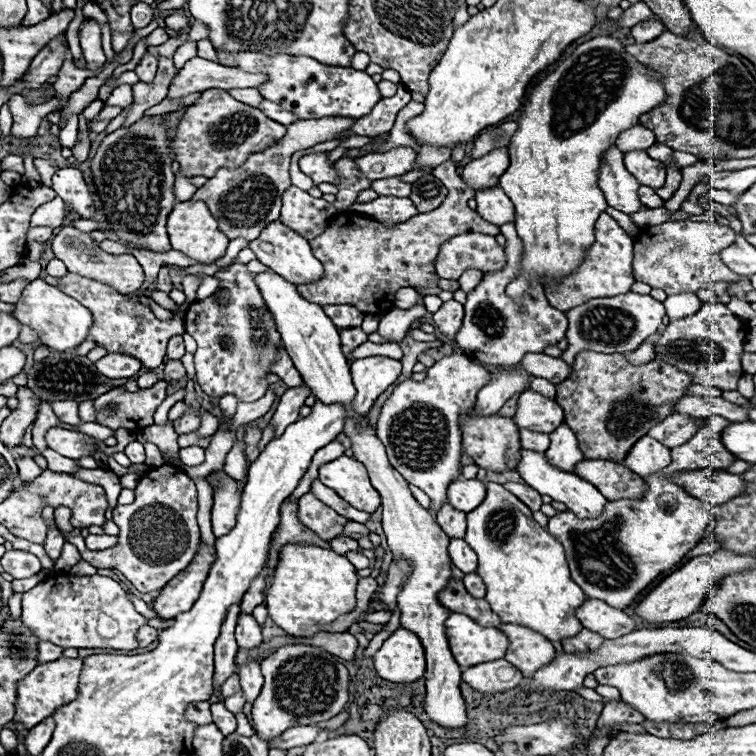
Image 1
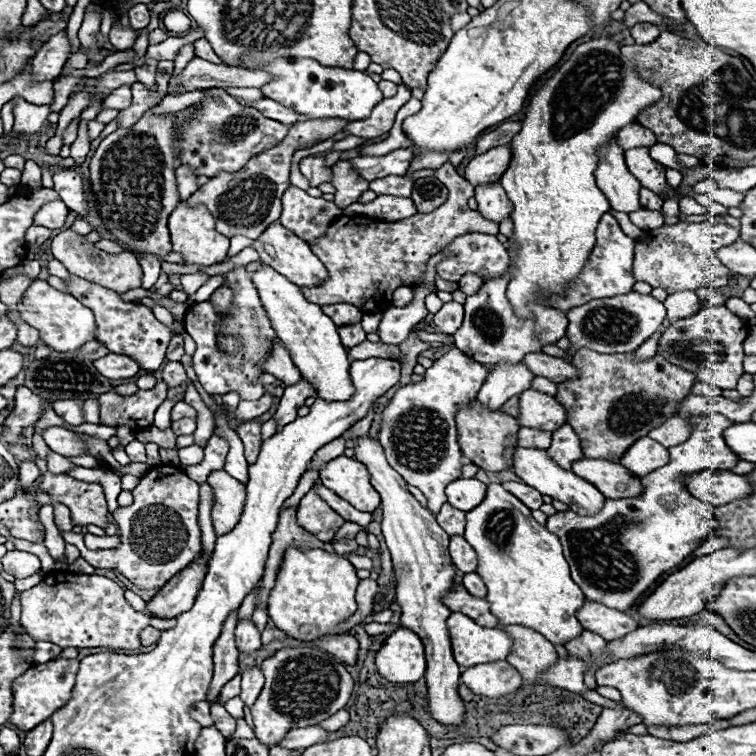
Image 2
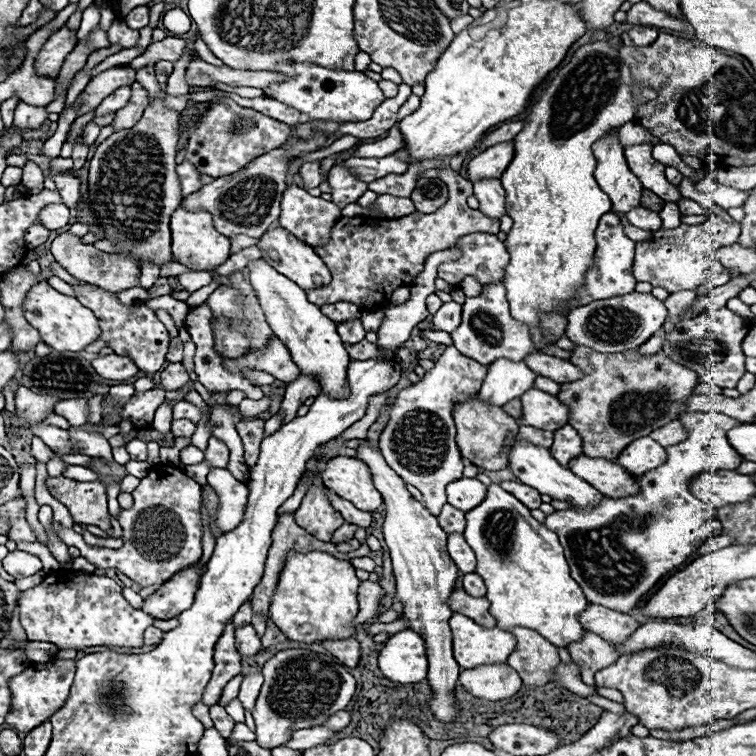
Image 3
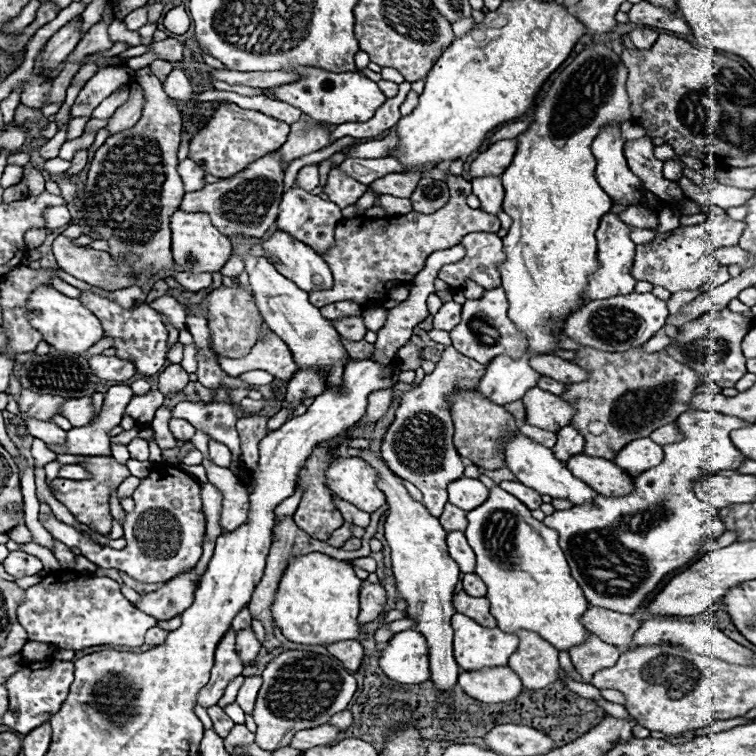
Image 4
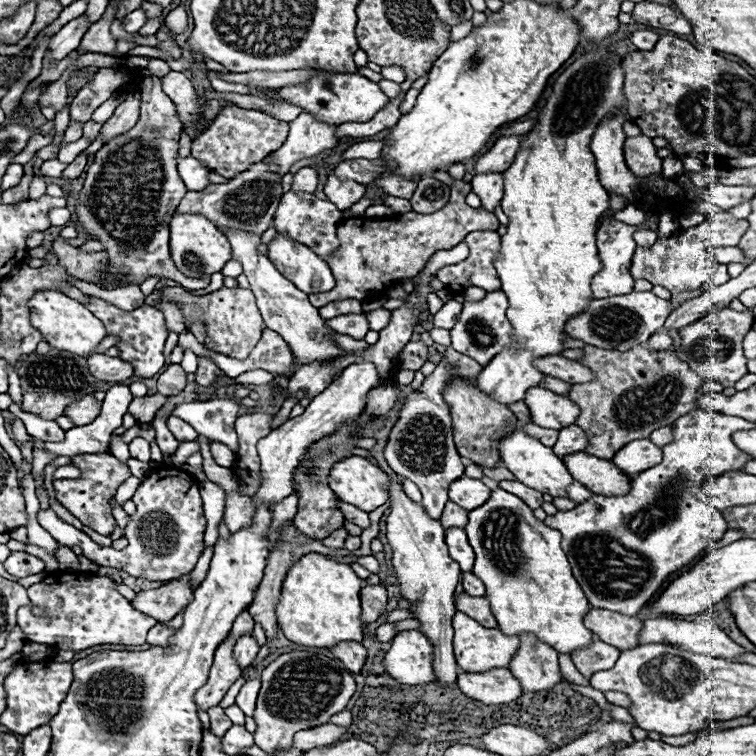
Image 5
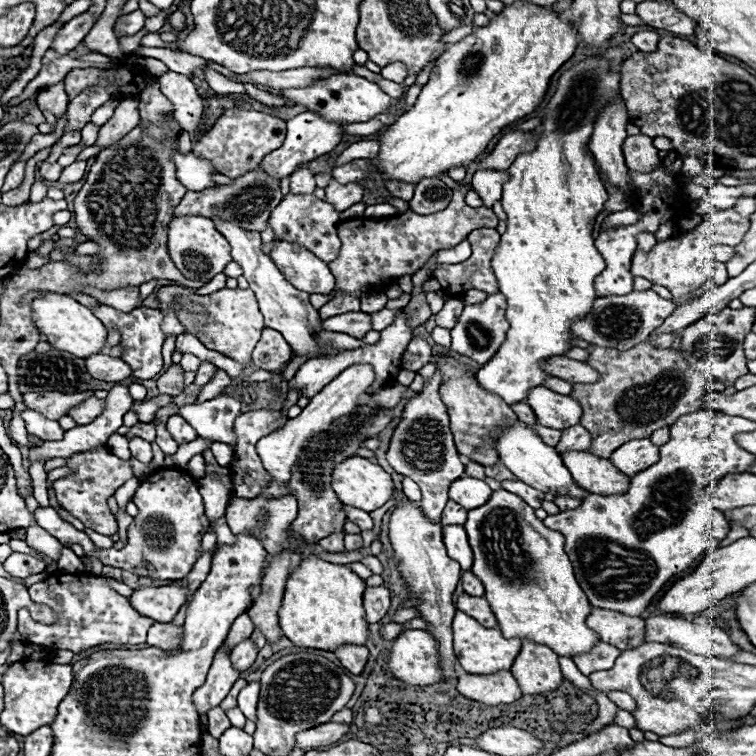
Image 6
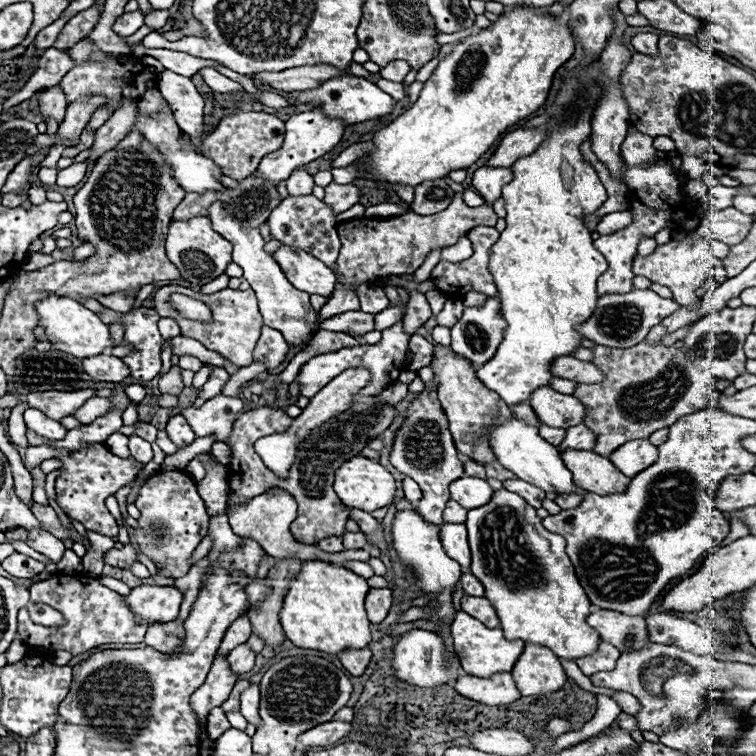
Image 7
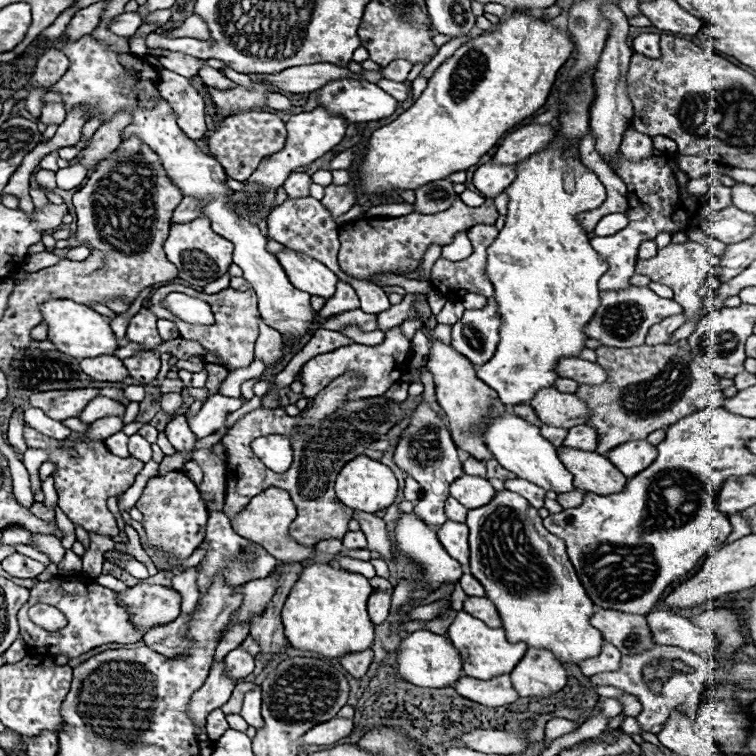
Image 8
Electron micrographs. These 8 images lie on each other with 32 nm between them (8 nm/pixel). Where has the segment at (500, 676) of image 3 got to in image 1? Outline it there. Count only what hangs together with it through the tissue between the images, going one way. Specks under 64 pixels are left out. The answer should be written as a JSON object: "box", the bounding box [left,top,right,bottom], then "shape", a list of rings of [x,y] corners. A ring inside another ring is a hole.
{"box":[462,660,522,694],"shape":[[[494,660],[464,670],[462,680],[476,688],[478,692],[496,694],[516,688],[522,680],[522,672],[506,660]]]}

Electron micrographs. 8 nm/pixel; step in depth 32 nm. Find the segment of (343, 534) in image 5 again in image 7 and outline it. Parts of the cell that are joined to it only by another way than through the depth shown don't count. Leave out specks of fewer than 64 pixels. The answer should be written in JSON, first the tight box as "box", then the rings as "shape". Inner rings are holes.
{"box":[318,536,344,552],"shape":[[[330,536],[330,538],[324,538],[318,542],[318,546],[324,550],[324,552],[342,552],[344,546],[342,546],[342,536]]]}

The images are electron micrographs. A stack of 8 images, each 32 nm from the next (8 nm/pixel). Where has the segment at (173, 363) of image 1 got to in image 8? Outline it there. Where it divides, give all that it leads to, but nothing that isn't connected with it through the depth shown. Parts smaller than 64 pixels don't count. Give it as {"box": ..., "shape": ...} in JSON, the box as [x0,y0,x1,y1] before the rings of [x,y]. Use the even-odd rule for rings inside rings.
{"box":[160,368,182,394],"shape":[[[172,368],[172,370],[166,374],[166,378],[164,378],[162,384],[160,384],[160,390],[162,390],[162,394],[168,394],[170,392],[180,394],[180,392],[182,392],[182,380],[180,380],[180,376],[178,376],[178,368]]]}

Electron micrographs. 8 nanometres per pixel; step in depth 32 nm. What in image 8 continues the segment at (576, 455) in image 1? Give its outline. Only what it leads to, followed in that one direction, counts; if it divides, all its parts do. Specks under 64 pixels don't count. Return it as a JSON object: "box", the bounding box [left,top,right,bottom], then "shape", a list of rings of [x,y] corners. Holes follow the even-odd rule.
{"box":[562,424,598,450],"shape":[[[578,424],[578,426],[570,428],[570,436],[566,436],[566,440],[562,442],[562,446],[578,448],[578,450],[594,450],[596,444],[598,444],[596,430],[586,424]]]}

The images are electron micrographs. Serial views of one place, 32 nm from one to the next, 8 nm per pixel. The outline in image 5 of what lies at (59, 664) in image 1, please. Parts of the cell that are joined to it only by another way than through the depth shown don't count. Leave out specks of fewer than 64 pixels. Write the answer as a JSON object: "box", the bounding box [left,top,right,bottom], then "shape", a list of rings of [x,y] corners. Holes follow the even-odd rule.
{"box":[2,660,72,734],"shape":[[[42,660],[42,662],[20,662],[14,672],[10,672],[4,680],[6,688],[6,712],[2,714],[2,724],[14,732],[14,734],[30,734],[34,728],[48,724],[52,716],[58,712],[62,700],[68,694],[68,688],[72,684],[72,662],[54,662],[54,660]]]}

